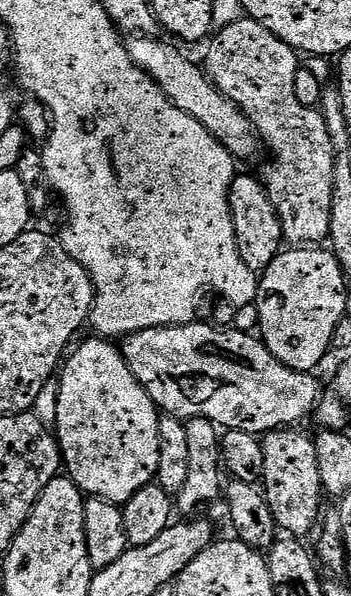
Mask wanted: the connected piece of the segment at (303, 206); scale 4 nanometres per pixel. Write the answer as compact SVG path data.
M241 18L218 29L210 37L205 71L223 96L228 96L249 118L262 147L271 151L271 161L261 171L263 185L279 215L283 239L291 246L319 246L331 235L331 207L335 189L335 146L319 108L301 106L293 94L293 82L301 67L300 57L281 38L277 38L256 20Z

